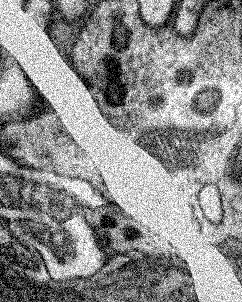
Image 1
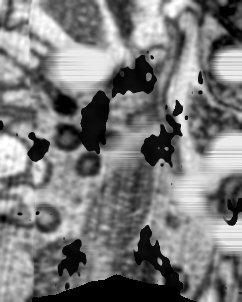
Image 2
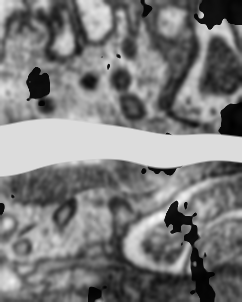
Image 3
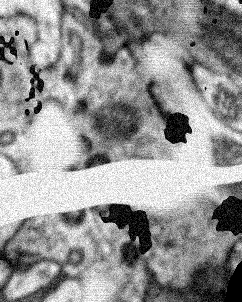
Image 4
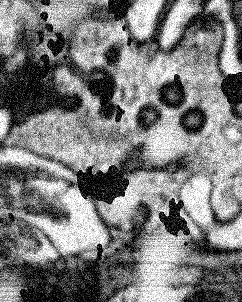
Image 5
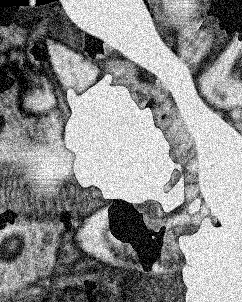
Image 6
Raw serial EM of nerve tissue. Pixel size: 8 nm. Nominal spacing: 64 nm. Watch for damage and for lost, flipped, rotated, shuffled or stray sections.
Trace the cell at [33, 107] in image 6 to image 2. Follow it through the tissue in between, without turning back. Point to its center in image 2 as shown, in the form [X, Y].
[23, 203]

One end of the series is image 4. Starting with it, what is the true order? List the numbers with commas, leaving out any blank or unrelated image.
4, 5, 1, 3, 6, 2

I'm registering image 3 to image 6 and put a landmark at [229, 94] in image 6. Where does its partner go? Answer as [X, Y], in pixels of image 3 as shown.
[192, 116]

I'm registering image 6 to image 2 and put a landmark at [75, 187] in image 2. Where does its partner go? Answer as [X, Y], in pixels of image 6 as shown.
[29, 147]

